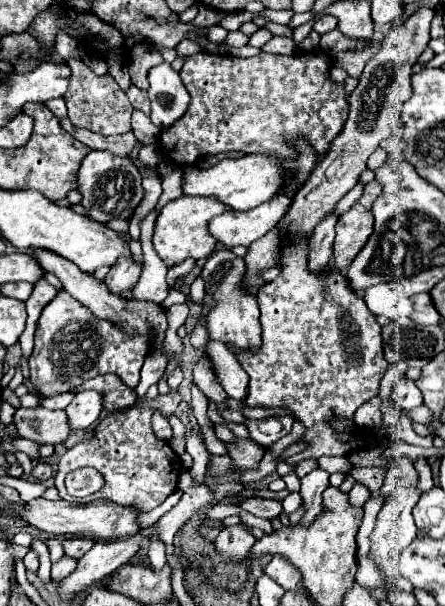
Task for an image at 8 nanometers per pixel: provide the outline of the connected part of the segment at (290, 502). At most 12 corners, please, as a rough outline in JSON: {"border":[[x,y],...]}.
{"border":[[299,492],[290,493],[282,507],[290,515],[302,504]]}

